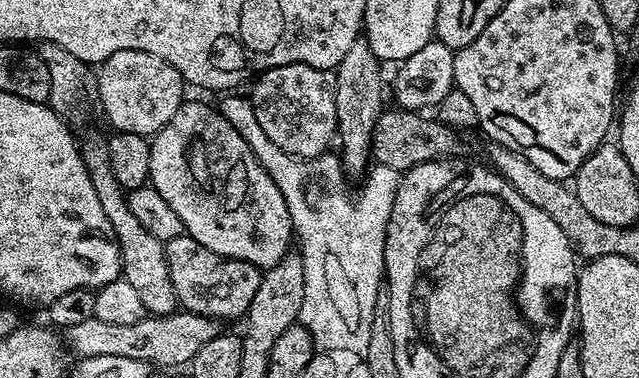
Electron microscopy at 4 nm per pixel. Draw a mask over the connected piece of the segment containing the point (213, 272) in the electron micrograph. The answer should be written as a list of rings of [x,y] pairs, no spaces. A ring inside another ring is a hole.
[[[189,236],[172,239],[165,247],[168,272],[183,311],[219,320],[241,319],[245,315],[252,304],[252,296],[256,296],[256,288],[260,288],[263,271],[259,267],[244,260],[220,256]]]

